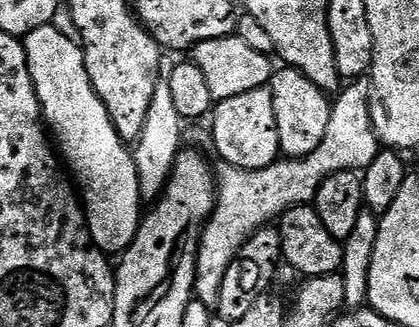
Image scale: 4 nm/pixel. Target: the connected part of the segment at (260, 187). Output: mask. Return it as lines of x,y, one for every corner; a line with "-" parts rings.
355,80
340,89
331,108
329,128
325,128
325,140
321,140
321,144
317,144
317,148
309,156
274,162
269,164
269,168
257,168
256,170
237,168
222,160
216,161
213,166
215,171
215,207
211,217
203,223
203,232
199,236
197,264
195,265
193,294
197,301
209,308
218,307
221,280
225,280
225,271
229,268
229,264
233,264
239,249
258,230
274,223
279,215
284,214
289,208
314,203
321,184
329,176
346,170
366,171
367,166
373,164
373,160
379,155
380,149
381,143
375,134
371,119
371,83
367,80

